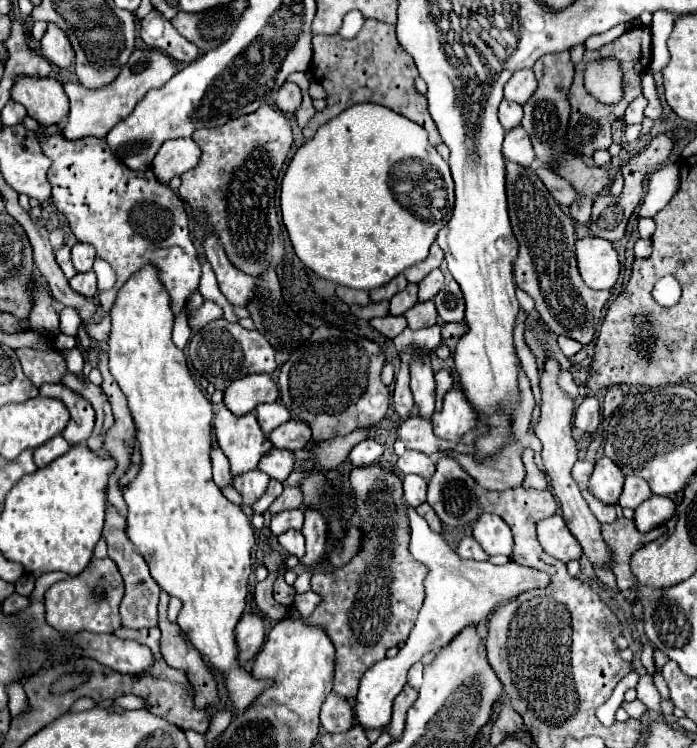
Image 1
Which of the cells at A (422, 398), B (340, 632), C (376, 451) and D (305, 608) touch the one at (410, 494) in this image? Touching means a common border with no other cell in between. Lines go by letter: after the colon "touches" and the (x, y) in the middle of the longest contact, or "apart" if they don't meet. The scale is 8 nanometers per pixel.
A: apart
B: touches (402, 490)
C: apart
D: apart

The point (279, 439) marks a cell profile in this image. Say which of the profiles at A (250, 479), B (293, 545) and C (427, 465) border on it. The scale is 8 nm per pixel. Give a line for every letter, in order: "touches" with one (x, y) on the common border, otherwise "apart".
A: apart
B: apart
C: apart

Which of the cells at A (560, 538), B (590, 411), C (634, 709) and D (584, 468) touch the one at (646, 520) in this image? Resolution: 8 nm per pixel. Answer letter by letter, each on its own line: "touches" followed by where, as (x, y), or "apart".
A: apart
B: apart
C: apart
D: apart

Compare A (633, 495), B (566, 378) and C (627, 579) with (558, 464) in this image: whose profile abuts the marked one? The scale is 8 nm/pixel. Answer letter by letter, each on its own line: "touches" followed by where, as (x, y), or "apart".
A: apart
B: touches (562, 389)
C: touches (608, 546)

